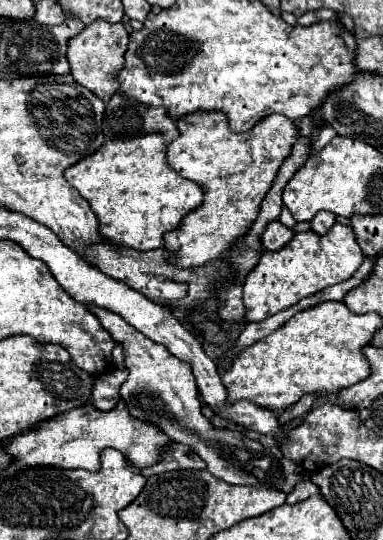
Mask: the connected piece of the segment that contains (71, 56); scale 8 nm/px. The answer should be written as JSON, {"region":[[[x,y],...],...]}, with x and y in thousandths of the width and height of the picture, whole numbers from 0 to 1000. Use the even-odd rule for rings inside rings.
{"region":[[[245,37],[240,44],[225,44],[225,52],[178,74],[178,115],[188,126],[188,141],[204,156],[245,170],[272,189],[287,185],[287,178],[308,167],[308,156],[298,152],[303,133],[324,119],[324,96],[334,81],[334,59],[324,44],[282,44],[277,37]]]}

